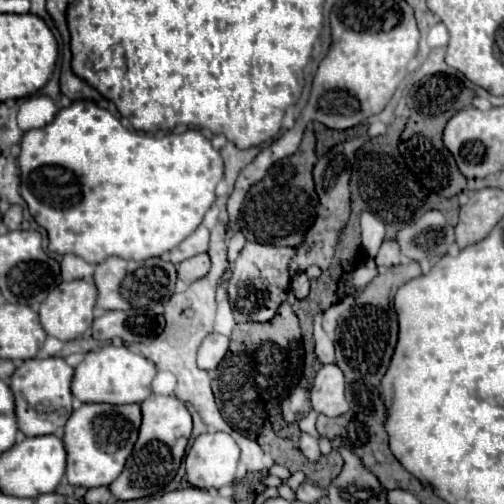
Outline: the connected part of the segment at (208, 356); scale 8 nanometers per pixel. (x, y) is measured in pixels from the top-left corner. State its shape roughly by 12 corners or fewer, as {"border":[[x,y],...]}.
{"border":[[208,334],[198,348],[198,366],[214,370],[228,352],[230,338]]}

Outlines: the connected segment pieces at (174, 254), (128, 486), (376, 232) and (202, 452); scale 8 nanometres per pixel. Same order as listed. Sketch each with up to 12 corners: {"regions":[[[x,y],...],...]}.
{"regions":[[[200,226],[170,252],[170,262],[208,252],[210,232]],[[152,394],[116,500],[156,496],[176,476],[192,416]],[[366,212],[360,216],[362,246],[370,258],[384,238],[378,220]],[[200,434],[186,454],[196,488],[234,482],[240,448],[230,434]]]}

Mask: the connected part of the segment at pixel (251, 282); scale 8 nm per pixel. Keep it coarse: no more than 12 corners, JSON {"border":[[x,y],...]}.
{"border":[[248,242],[228,296],[238,322],[268,322],[288,298],[294,248]]}

